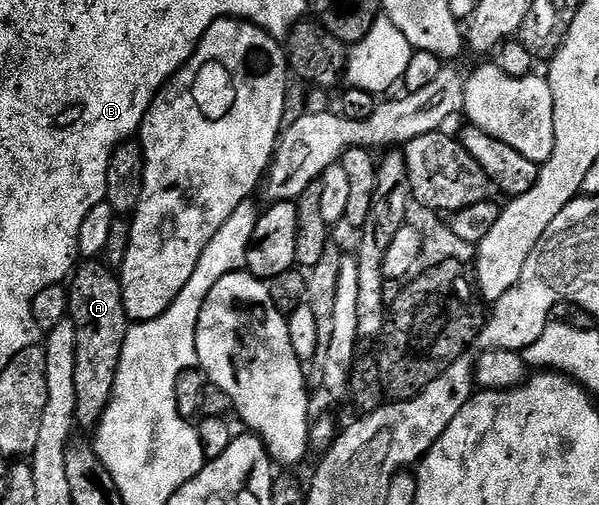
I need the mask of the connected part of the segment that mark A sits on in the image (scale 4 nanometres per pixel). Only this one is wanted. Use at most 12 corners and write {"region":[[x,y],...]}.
{"region":[[96,259],[71,274],[76,423],[111,403],[130,328],[120,278]]}

